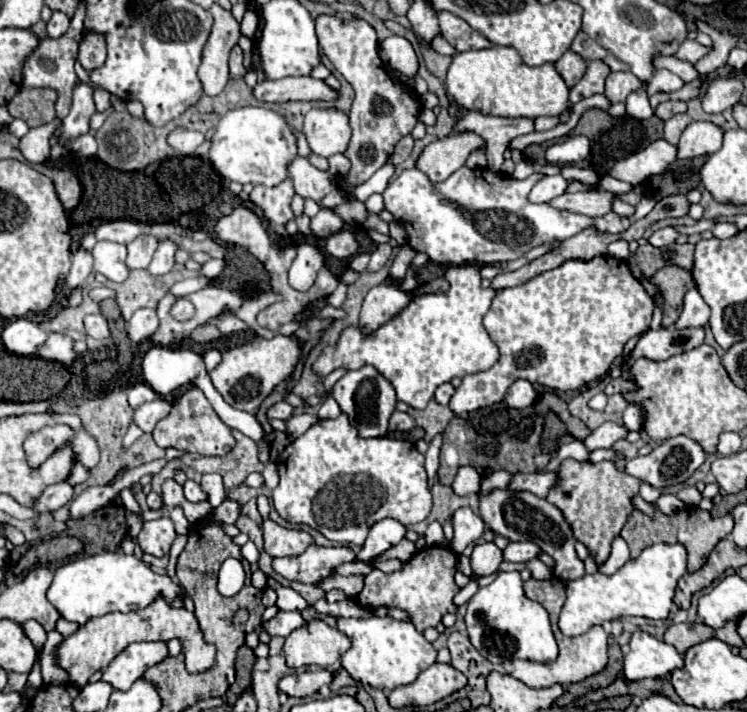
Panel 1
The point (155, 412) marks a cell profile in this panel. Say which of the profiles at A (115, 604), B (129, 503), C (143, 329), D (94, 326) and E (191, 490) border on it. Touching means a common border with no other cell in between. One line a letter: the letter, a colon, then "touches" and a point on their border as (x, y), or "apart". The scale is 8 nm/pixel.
A: apart
B: apart
C: apart
D: apart
E: apart

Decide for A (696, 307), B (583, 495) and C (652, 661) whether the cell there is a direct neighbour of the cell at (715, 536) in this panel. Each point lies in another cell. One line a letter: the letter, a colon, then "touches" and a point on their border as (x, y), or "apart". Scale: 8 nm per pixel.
A: apart
B: touches (626, 521)
C: apart

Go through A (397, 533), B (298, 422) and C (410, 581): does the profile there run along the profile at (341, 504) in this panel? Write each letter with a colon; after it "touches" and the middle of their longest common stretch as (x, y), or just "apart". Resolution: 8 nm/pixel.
A: touches (382, 519)
B: touches (305, 431)
C: apart

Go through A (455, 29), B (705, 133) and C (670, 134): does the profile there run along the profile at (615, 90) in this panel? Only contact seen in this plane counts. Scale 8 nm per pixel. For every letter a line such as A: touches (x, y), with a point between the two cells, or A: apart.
A: apart
B: apart
C: apart

